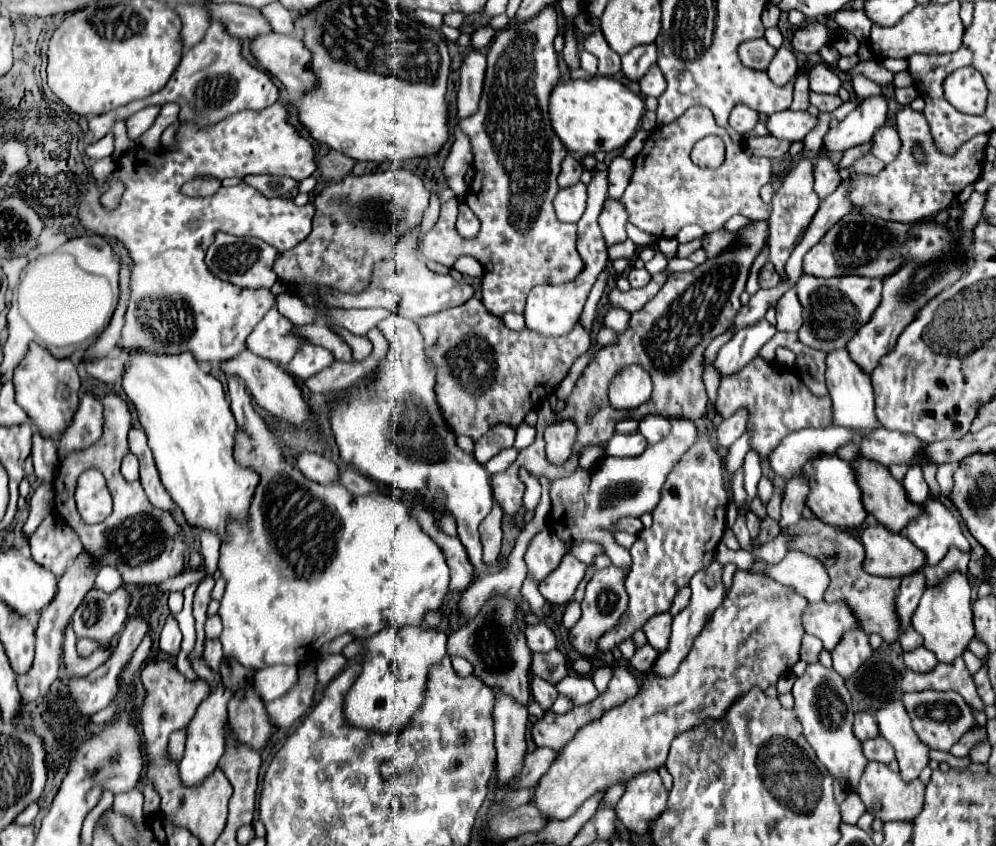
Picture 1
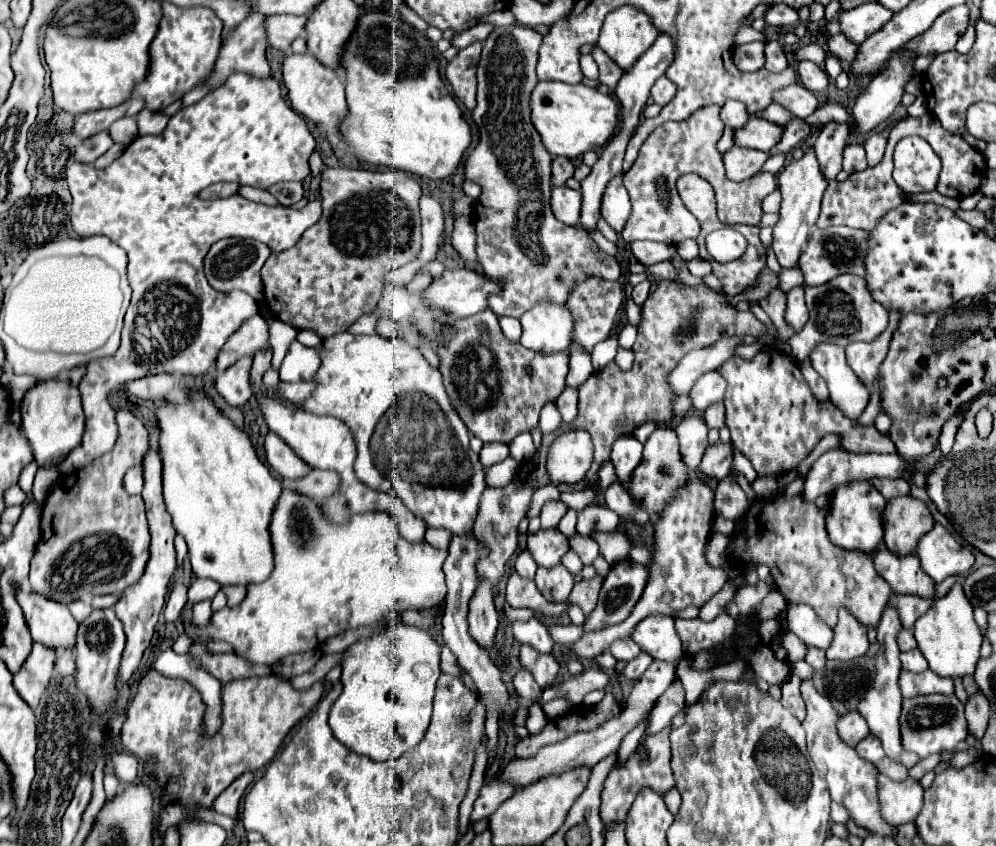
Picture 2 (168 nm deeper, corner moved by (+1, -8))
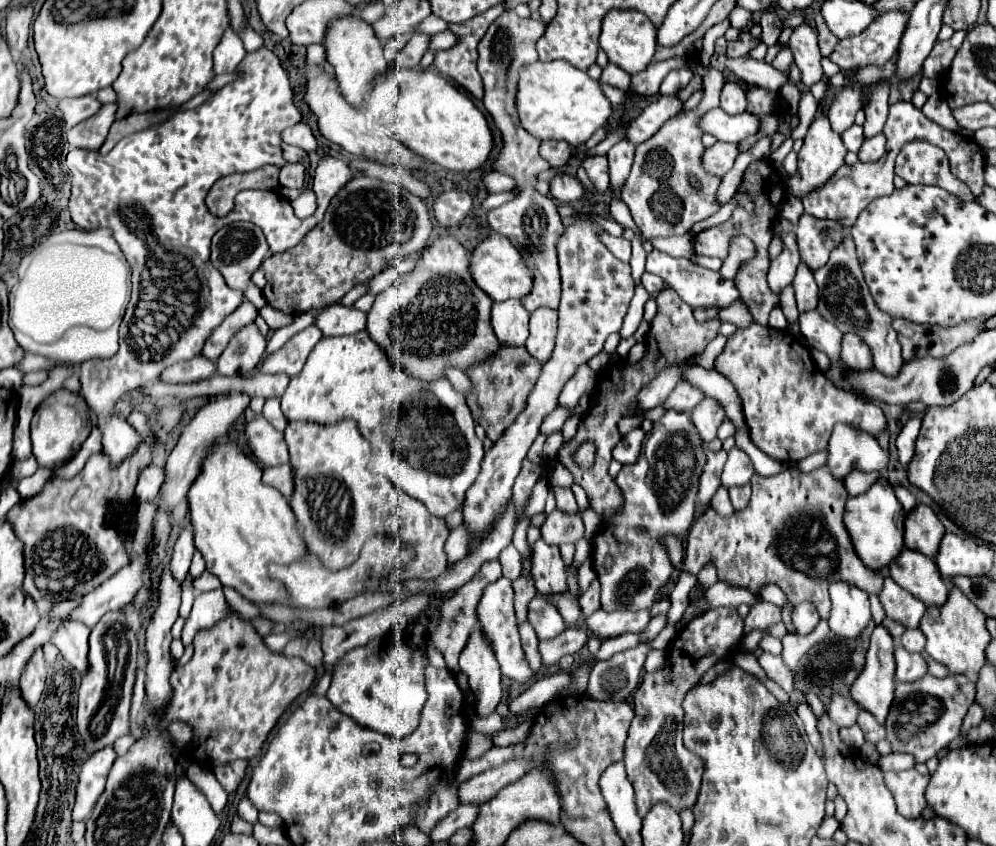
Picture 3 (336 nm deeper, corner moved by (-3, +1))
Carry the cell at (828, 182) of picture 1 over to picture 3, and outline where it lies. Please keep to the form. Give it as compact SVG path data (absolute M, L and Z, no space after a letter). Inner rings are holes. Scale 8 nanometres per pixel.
M850 78L846 80L846 88L834 98L830 110L828 110L828 120L834 132L842 134L854 124L854 114L862 108L862 86L850 86Z

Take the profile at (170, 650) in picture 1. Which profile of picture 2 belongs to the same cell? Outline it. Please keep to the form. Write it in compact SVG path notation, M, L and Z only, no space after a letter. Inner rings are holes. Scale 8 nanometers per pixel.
M172 583L170 587L170 593L168 593L168 599L166 599L166 605L164 605L164 617L166 617L166 623L172 623L178 619L178 613L180 609L184 607L186 603L186 585L182 583Z

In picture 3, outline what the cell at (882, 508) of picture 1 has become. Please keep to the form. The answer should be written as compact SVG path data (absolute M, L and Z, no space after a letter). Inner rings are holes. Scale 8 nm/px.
M918 504L904 518L904 546L922 552L930 558L936 556L936 546L944 536L944 526L930 506Z

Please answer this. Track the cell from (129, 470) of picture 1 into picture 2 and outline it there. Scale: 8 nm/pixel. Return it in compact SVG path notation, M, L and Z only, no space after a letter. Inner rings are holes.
M132 467L126 477L124 477L124 487L128 493L132 495L140 495L142 493L142 487L144 487L144 475L142 475L142 469L140 467Z

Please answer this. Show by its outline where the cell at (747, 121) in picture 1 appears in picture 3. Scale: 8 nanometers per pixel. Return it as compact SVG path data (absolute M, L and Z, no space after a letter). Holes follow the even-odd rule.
M726 82L720 92L720 108L728 114L746 112L746 92L736 82Z

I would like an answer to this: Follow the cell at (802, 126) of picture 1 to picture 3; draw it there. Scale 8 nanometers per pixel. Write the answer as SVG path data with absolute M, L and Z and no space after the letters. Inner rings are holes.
M714 108L702 118L700 128L708 134L714 134L722 142L742 142L760 132L762 120L750 112L730 116L724 110Z

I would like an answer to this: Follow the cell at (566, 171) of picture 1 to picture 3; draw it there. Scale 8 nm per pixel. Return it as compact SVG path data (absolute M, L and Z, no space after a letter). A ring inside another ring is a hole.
M544 140L540 146L540 154L544 160L550 162L552 168L562 168L568 164L568 160L572 158L572 150L568 146L568 142L552 142L552 140Z

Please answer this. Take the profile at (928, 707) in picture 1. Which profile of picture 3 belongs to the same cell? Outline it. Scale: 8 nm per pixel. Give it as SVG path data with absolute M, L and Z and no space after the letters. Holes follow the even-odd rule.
M950 674L946 678L926 676L910 684L898 684L886 722L886 738L894 752L908 752L916 758L916 762L926 762L936 756L960 734L962 720L974 702L974 696L974 682L962 674Z

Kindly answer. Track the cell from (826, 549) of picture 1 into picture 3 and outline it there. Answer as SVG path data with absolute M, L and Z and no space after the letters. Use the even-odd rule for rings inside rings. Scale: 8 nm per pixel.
M826 466L808 474L800 472L798 468L786 468L774 476L754 474L750 484L752 484L752 498L744 510L734 512L732 518L720 518L712 508L708 508L704 516L698 522L694 522L694 526L688 532L684 570L698 574L698 570L706 562L714 562L720 580L726 580L736 586L744 586L754 594L758 594L762 584L774 582L784 590L784 594L794 606L800 604L802 600L810 600L818 608L824 620L828 620L830 616L830 596L828 596L830 584L848 582L868 594L878 594L882 590L884 584L882 572L868 568L858 558L850 542L850 536L844 530L842 514L844 514L844 504L848 500L848 492L844 490L842 482L836 482L836 478L828 474Z

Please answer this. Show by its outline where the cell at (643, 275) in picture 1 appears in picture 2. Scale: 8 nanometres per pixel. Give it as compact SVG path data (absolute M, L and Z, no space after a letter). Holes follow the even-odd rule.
M648 279L642 281L642 283L638 283L638 285L634 287L634 291L632 291L632 299L634 299L634 303L642 305L642 303L646 301L646 297L648 297L648 291L650 291L650 281L648 281Z

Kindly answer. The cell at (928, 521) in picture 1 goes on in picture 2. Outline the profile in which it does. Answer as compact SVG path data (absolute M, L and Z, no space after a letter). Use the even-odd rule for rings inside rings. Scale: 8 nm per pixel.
M934 525L934 529L920 539L916 553L934 583L942 583L952 575L966 577L974 565L974 553L960 545L942 525Z

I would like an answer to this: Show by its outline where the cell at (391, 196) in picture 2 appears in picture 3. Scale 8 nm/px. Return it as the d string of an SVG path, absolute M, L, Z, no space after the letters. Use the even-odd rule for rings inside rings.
M352 170L352 178L332 198L324 214L324 220L316 228L312 228L300 244L286 252L272 254L262 262L262 270L268 282L262 294L270 306L286 314L304 314L314 308L338 304L352 286L380 274L380 270L384 270L384 266L390 264L392 260L400 256L422 254L424 248L428 246L430 234L432 220L426 204L418 196L414 196L400 184L388 184L384 180L370 178L358 170Z

